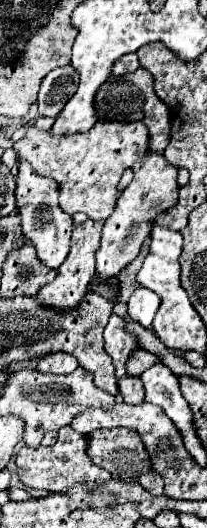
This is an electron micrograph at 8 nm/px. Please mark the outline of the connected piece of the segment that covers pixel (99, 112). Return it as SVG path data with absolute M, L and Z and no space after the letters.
M142 67L126 77L110 77L98 89L96 117L100 121L142 121L150 131L150 151L154 153L162 153L170 143L170 109L160 101L160 97L154 91L152 75Z

